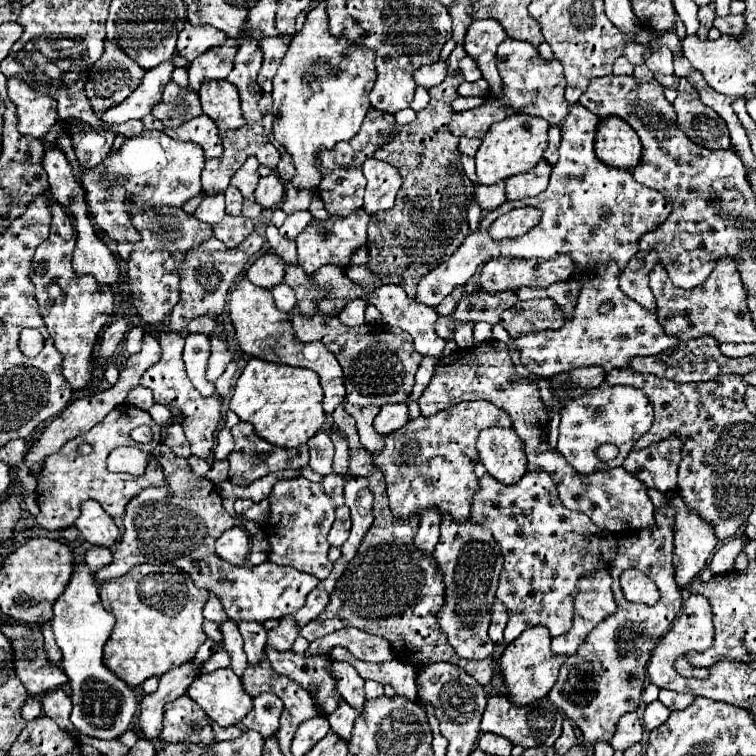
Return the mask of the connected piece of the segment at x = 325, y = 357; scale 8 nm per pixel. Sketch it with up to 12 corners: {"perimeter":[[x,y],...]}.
{"perimeter":[[242,278],[230,318],[242,352],[314,370],[332,414],[342,368],[320,342],[296,340],[270,290]]}

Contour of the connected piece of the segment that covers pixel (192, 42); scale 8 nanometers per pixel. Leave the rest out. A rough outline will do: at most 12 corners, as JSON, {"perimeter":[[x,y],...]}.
{"perimeter":[[186,22],[176,52],[188,62],[220,44],[226,34]]}

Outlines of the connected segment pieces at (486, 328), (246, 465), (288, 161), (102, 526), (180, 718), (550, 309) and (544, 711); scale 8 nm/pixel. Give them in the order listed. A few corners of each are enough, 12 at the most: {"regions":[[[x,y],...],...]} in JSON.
{"regions":[[[478,322],[474,326],[474,342],[492,340],[492,326]],[[252,426],[232,428],[230,482],[250,486],[284,468],[304,468],[308,446],[280,450]],[[282,154],[276,170],[284,182],[294,176],[292,156]],[[96,500],[80,504],[74,526],[94,546],[110,548],[118,526]],[[188,696],[168,702],[158,740],[216,744],[212,722]],[[550,298],[516,302],[500,326],[518,338],[558,330],[564,318]],[[490,696],[482,732],[524,748],[554,746],[564,714],[548,698]]]}

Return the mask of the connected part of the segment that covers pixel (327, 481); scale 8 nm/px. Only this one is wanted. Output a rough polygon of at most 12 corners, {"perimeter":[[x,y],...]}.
{"perimeter":[[328,474],[322,480],[336,506],[344,504],[344,476]]}

